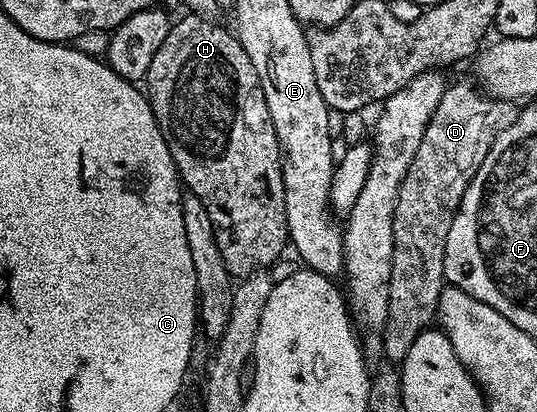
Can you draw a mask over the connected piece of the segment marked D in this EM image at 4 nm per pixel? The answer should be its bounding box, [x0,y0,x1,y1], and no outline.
[383,88,521,363]

